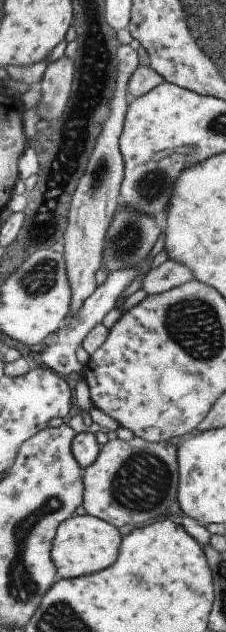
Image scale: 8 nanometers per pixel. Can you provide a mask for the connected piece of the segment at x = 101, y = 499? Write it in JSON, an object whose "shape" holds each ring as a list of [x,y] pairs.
{"shape":[[[134,436],[127,441],[108,440],[100,447],[97,458],[83,469],[82,506],[86,514],[115,528],[141,526],[165,514],[176,501],[176,446],[167,441],[150,443]]]}

